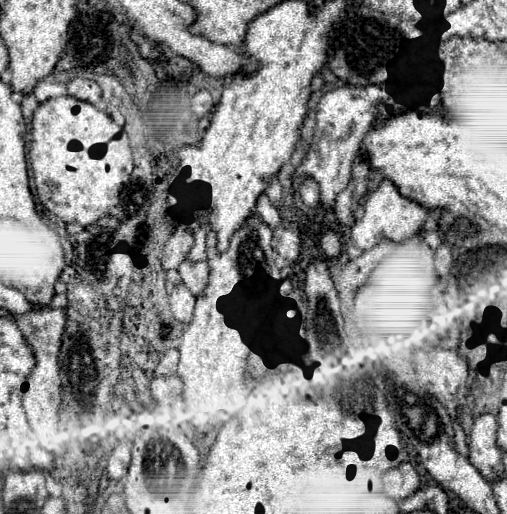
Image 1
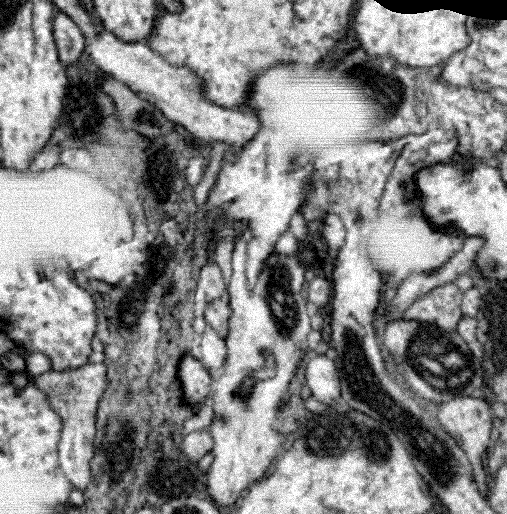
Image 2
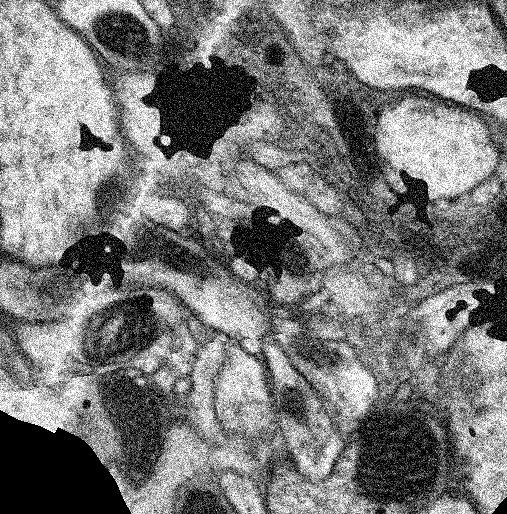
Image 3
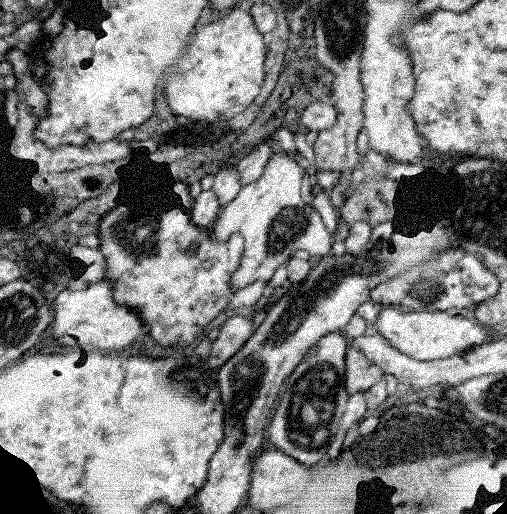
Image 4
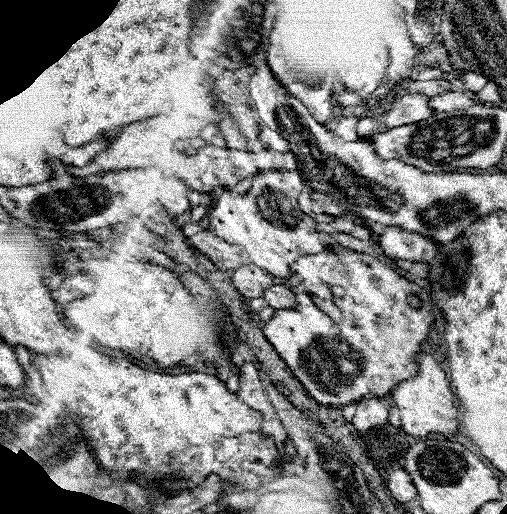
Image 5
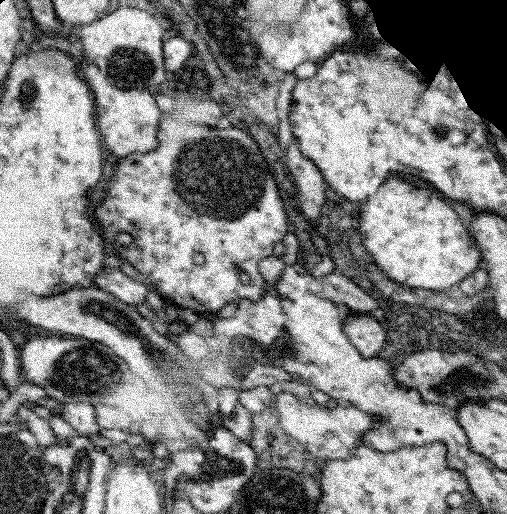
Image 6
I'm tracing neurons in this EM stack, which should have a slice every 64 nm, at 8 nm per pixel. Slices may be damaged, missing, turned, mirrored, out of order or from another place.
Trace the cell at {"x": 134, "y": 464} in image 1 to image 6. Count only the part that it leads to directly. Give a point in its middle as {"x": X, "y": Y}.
{"x": 124, "y": 45}

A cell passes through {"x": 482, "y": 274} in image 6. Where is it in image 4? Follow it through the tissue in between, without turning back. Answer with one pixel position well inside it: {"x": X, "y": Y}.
{"x": 265, "y": 19}

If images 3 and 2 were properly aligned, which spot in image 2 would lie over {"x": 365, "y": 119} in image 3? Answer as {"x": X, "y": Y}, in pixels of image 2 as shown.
{"x": 123, "y": 293}

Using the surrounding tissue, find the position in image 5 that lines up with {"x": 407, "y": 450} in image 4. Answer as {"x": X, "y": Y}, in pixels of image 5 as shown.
{"x": 492, "y": 40}

